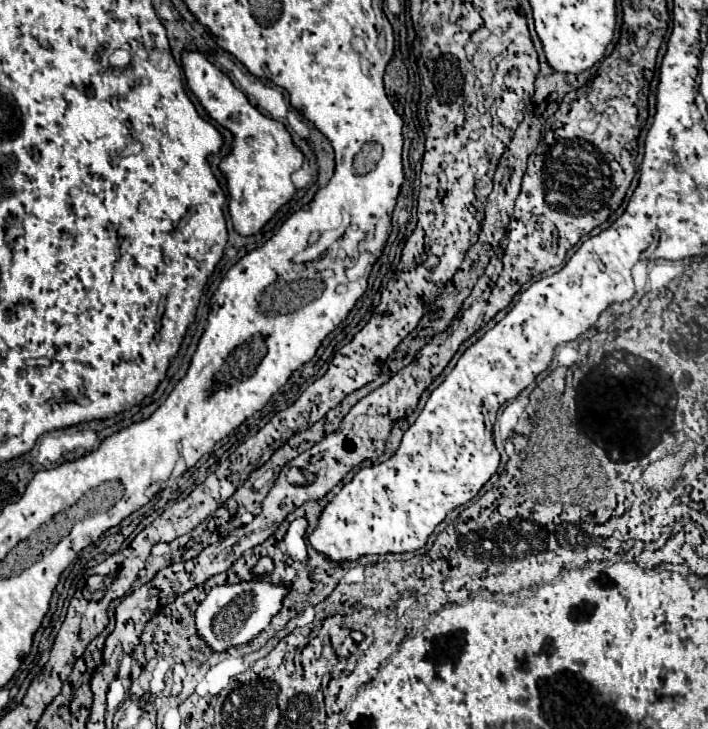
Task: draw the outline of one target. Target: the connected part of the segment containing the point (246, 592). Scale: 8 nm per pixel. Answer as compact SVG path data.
M243 581L237 585L213 587L211 593L205 597L205 601L199 603L195 611L197 633L217 653L229 649L231 645L249 643L281 611L281 603L287 593L289 593L287 585L271 585L265 581L247 581L247 583Z

